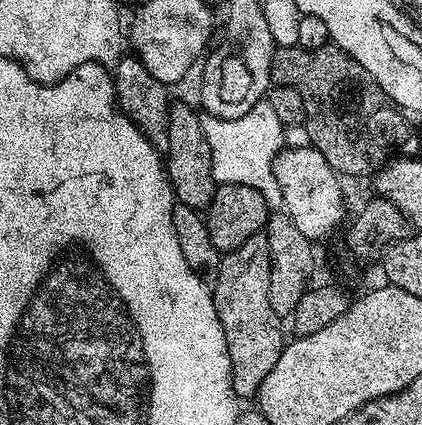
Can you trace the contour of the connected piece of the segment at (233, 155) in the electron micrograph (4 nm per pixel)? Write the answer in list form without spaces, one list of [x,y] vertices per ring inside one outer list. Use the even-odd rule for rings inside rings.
[[[267,99],[250,107],[246,115],[238,115],[238,119],[201,116],[200,126],[210,147],[212,177],[217,183],[254,187],[254,191],[258,191],[258,195],[266,199],[268,206],[283,206],[282,191],[274,179],[272,164],[276,162],[276,156],[280,154],[281,149],[285,148],[286,126],[278,119],[274,107],[270,107]]]

